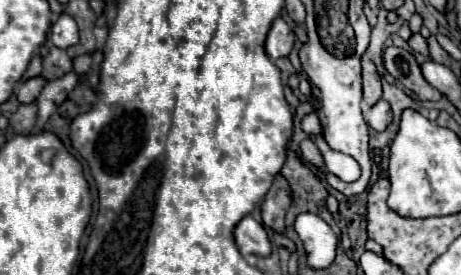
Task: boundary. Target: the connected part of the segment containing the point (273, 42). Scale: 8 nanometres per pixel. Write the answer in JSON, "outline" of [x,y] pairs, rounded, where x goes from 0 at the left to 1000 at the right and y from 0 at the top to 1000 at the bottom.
{"outline":[[[601,65],[584,102],[584,124],[575,145],[575,189],[588,218],[601,218],[631,189],[636,153],[640,153],[636,109],[610,65]]]}

